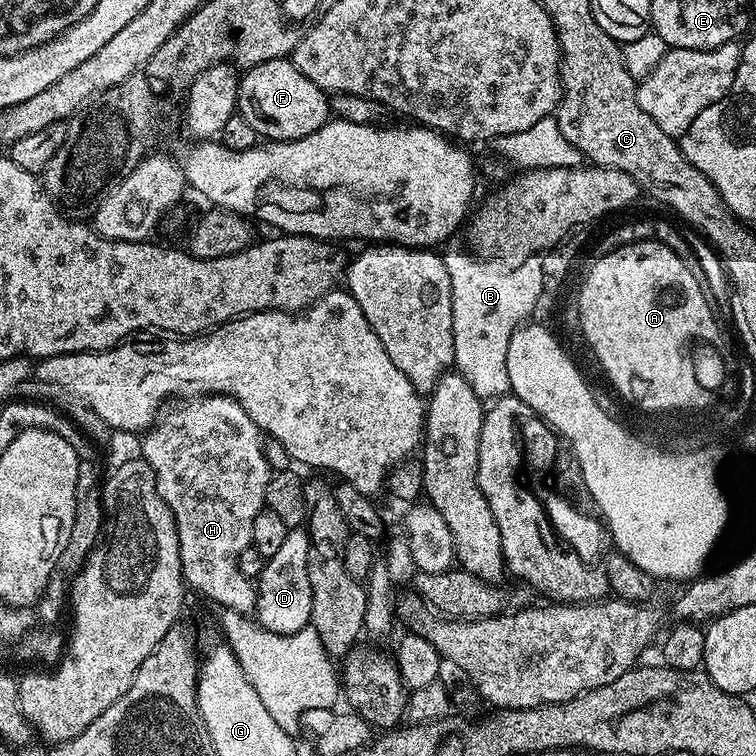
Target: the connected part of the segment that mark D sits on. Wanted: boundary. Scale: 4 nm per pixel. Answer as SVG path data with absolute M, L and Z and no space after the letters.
M303 527L289 528L278 554L267 557L258 578L255 621L267 631L292 635L312 623L312 595L308 577L308 533Z

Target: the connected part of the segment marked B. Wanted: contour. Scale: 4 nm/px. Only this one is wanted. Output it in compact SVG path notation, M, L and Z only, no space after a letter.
M452 248L449 252L443 253L446 270L450 274L450 290L452 291L452 325L454 326L454 358L456 359L454 368L462 378L466 378L466 382L470 382L474 394L478 394L485 402L491 402L501 396L509 395L510 374L506 374L506 350L510 350L512 335L531 317L528 315L535 310L536 303L544 296L542 262L539 255L534 255L518 266L497 266L471 251L465 251Z

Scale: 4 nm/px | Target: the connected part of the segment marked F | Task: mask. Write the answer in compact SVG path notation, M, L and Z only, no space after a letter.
M288 58L262 62L240 76L236 111L254 126L257 137L265 136L268 142L287 142L314 134L330 119L329 97Z

